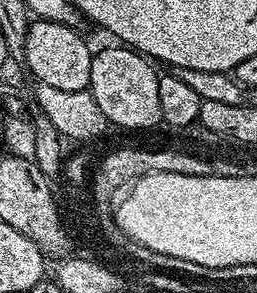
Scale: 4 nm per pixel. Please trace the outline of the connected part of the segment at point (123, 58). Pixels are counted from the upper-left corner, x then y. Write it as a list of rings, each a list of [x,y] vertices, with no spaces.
[[[114,46],[118,48],[102,48],[90,57],[90,86],[88,91],[96,98],[96,106],[104,110],[107,121],[118,128],[154,128],[162,124],[160,110],[159,73],[154,72],[155,65],[142,53],[134,51],[129,46]]]

